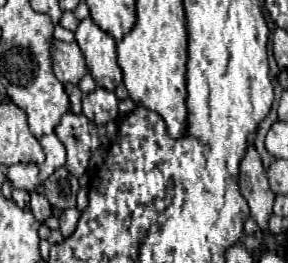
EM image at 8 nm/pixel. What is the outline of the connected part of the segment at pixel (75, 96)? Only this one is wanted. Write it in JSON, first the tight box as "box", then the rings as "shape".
{"box":[65,83,83,113],"shape":[[[65,83],[65,91],[67,91],[69,101],[71,101],[71,111],[81,113],[81,97],[83,97],[81,89],[77,85],[73,85],[73,83]]]}

